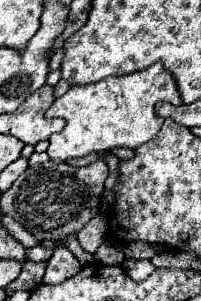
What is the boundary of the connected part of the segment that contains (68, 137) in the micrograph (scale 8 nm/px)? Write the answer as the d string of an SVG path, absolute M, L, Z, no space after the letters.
M154 63L142 71L134 71L128 75L108 77L98 83L70 87L46 111L48 117L62 117L66 121L66 127L48 139L49 158L52 161L66 161L96 151L108 151L112 147L134 149L150 141L152 137L156 137L164 121L154 111L154 105L158 101L182 105L182 97L178 93L176 81L172 73L164 69L162 63Z

